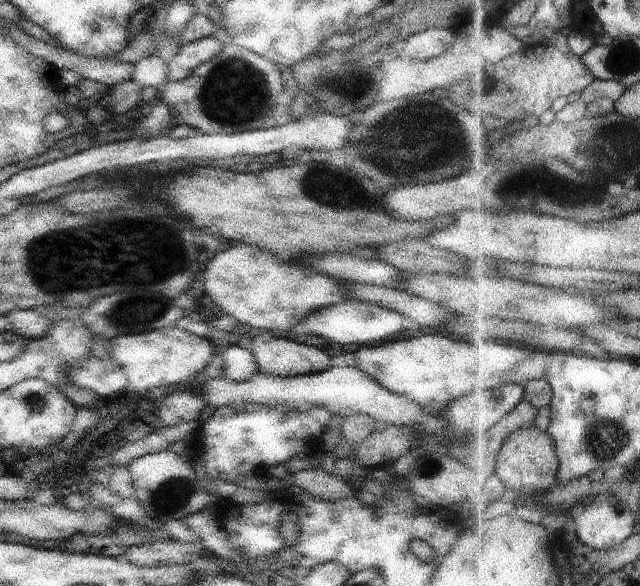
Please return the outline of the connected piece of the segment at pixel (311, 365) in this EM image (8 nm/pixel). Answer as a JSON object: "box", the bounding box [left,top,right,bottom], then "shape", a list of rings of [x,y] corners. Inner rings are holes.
{"box":[252,336,332,376],"shape":[[[256,336],[252,353],[259,371],[275,376],[310,375],[332,367],[326,351],[285,338]]]}

